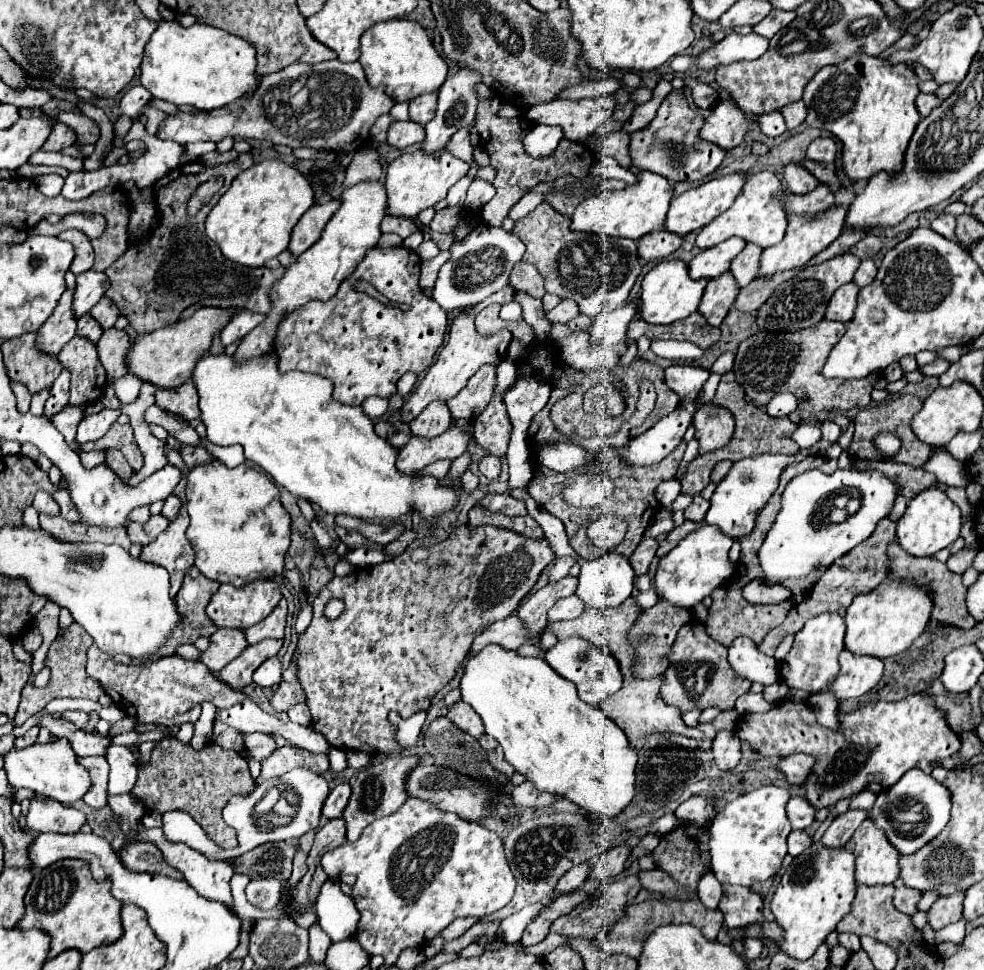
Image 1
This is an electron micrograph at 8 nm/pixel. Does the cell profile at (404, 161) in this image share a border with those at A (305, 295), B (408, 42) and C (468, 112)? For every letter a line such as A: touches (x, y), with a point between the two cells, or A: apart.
A: touches (386, 199)
B: apart
C: touches (432, 152)

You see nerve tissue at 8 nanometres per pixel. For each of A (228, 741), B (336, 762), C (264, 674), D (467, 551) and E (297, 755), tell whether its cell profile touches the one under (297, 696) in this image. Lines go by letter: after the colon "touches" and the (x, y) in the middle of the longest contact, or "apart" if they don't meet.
A: apart
B: apart
C: touches (280, 681)
D: touches (298, 679)
E: apart

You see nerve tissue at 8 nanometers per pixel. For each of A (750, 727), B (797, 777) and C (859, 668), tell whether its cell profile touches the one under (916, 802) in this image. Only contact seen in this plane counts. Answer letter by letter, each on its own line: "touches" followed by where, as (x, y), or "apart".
A: touches (901, 777)
B: apart
C: apart

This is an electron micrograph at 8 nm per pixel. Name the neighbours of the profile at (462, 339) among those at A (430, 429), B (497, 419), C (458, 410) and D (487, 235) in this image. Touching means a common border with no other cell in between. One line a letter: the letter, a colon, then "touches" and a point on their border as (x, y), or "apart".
A: touches (426, 407)
B: apart
C: touches (469, 379)
D: touches (491, 294)

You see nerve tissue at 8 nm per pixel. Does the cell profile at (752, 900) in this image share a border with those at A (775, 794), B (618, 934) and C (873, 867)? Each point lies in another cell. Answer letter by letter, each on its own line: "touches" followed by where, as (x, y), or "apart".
A: touches (737, 884)
B: touches (722, 916)
C: apart

